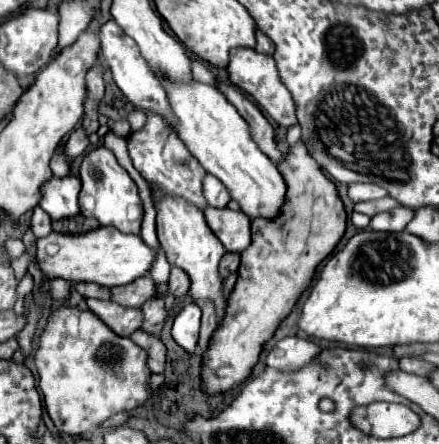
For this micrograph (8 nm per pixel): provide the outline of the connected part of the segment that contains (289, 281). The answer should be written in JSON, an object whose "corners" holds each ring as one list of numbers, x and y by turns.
{"corners":[[302,141,290,147,290,153,284,157,282,163,278,163,278,169,282,171,286,185,288,185,286,203,284,203,278,219,274,219,274,221,254,219,252,221,252,243,242,253,242,263,238,269,236,287,228,297,224,319,220,321,220,327,210,337,208,349,202,355,202,385,200,385,200,389,206,395,228,393,250,377,254,365,260,359,264,343,274,337,274,331,278,329,280,321,290,315,290,311,296,305,296,301,300,299,300,295,312,283,318,263,334,251,334,247,338,245,338,241,346,229,346,211,344,211,344,205,338,197,336,185,322,173,322,167,310,157,310,153]]}

